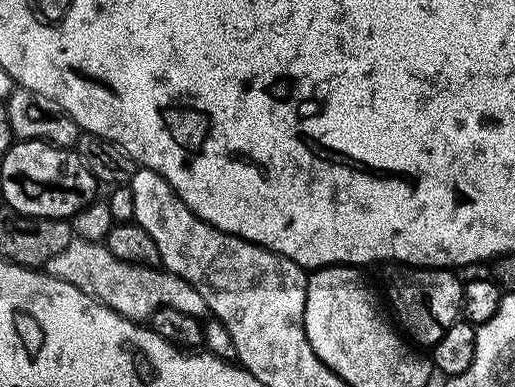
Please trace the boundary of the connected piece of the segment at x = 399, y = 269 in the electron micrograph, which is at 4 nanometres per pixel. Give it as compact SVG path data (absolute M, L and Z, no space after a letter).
M398 263L392 264L388 269L391 270L387 273L386 304L389 309L391 304L390 312L393 317L395 312L396 317L394 320L416 346L435 345L437 339L441 339L441 335L445 335L445 331L449 331L449 327L460 320L463 312L463 281L455 278L458 276L450 269L428 269Z

